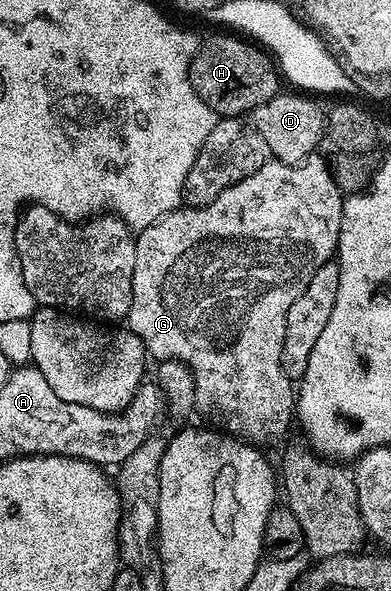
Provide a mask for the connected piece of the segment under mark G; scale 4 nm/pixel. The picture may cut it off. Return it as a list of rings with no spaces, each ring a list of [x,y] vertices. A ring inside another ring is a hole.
[[[309,157],[300,163],[277,163],[270,161],[258,169],[258,173],[250,173],[242,181],[230,185],[210,205],[205,207],[189,207],[181,205],[168,212],[156,223],[150,224],[144,231],[136,235],[136,260],[134,261],[134,281],[132,282],[132,304],[126,320],[127,330],[133,331],[144,343],[145,352],[153,355],[153,360],[177,359],[182,361],[194,373],[194,397],[196,398],[195,414],[209,419],[213,428],[234,439],[243,439],[254,447],[269,449],[275,443],[283,444],[288,429],[294,425],[294,383],[282,369],[282,341],[286,341],[286,317],[290,313],[290,305],[306,293],[306,285],[310,285],[310,277],[322,269],[324,263],[333,262],[338,233],[342,225],[345,196],[335,183],[331,166],[327,162]]]

